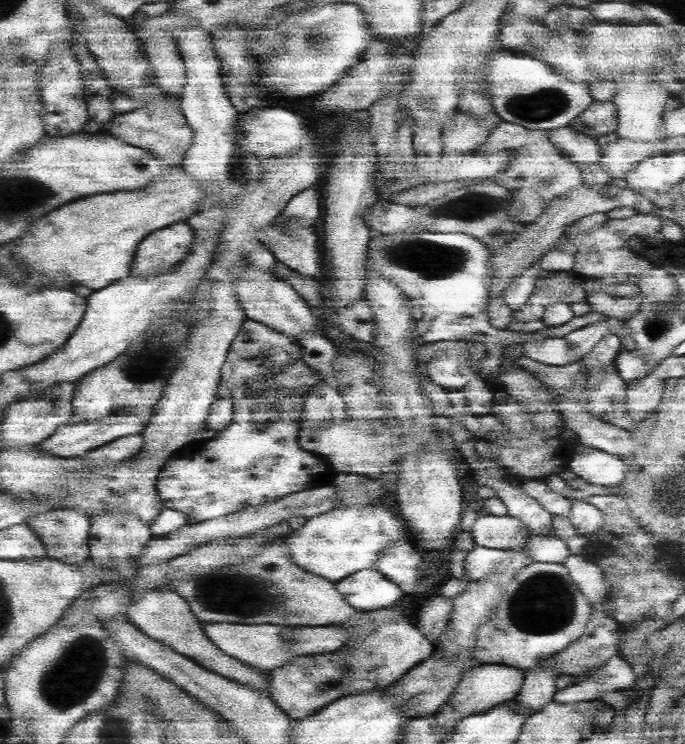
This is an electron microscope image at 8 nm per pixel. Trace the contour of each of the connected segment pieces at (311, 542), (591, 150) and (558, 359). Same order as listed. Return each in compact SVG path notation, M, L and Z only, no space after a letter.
M364 506L364 508L334 508L334 510L313 516L302 526L302 528L293 531L290 536L284 538L286 540L285 552L288 558L296 566L304 568L312 574L324 576L328 580L342 580L362 568L370 568L375 566L374 562L378 560L381 552L387 549L391 544L398 541L409 540L408 528L405 525L405 520L396 516L394 512L382 508L382 506Z
M568 126L549 130L550 141L568 159L576 164L600 162L600 145L595 137L576 132Z
M565 337L546 338L542 342L526 342L523 348L526 357L554 366L564 366L578 360L569 356L570 349Z

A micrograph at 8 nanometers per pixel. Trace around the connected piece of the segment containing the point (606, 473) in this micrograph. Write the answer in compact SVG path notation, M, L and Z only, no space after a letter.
M597 449L588 450L588 452L580 452L576 456L572 456L570 460L570 470L576 473L580 478L586 480L590 484L596 484L600 486L618 485L624 480L624 474L626 474L627 465L618 457L618 455L612 455Z

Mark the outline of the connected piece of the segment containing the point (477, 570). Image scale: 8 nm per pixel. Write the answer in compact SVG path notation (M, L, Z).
M472 544L465 557L465 577L470 581L480 580L495 572L498 565L508 561L510 552L507 549L491 549Z

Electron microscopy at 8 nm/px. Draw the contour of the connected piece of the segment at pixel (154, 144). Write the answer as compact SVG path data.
M164 94L141 109L120 113L108 124L103 124L103 132L114 135L123 142L146 149L156 158L162 159L164 165L180 165L186 151L192 143L194 132L182 113L182 102L176 96Z

